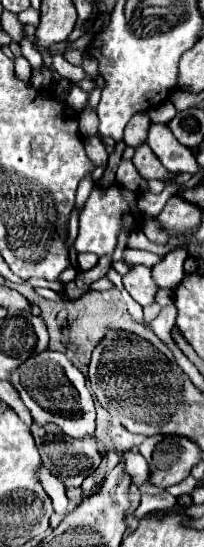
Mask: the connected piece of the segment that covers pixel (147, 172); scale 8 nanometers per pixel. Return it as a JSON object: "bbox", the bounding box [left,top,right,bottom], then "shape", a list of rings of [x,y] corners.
{"bbox":[132,144,180,182],"shape":[[[140,144],[140,146],[136,148],[136,154],[134,154],[132,162],[134,162],[136,170],[140,172],[140,176],[146,178],[146,180],[158,178],[158,180],[162,180],[162,182],[166,182],[166,180],[170,182],[170,180],[174,180],[174,178],[180,176],[180,174],[168,174],[168,172],[160,166],[160,160],[156,158],[156,154],[152,154],[152,150],[148,150],[148,144]]]}

